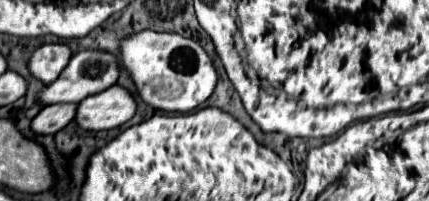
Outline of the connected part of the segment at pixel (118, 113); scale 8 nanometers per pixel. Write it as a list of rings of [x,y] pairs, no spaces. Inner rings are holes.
[[[120,86],[106,88],[78,102],[74,122],[84,130],[110,130],[128,122],[136,112],[136,100]]]

